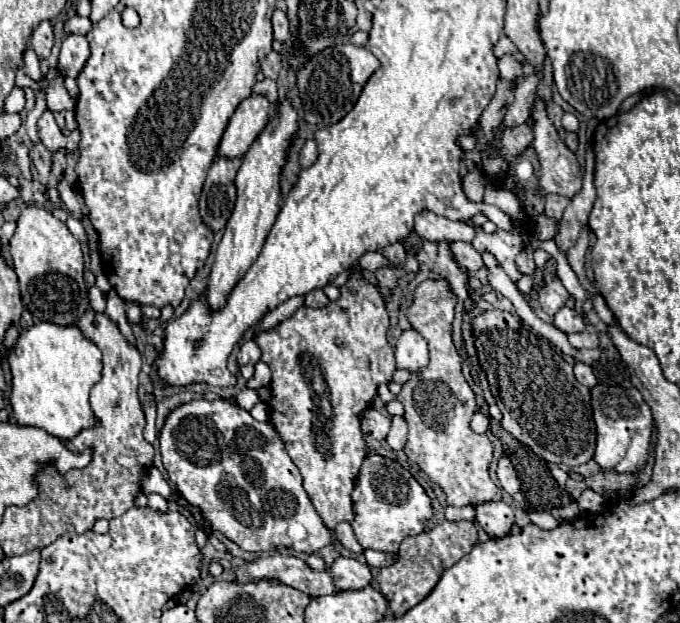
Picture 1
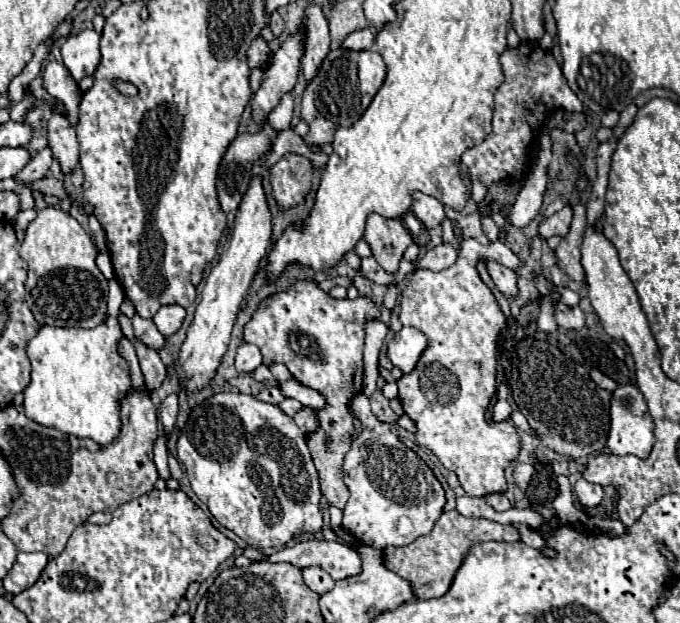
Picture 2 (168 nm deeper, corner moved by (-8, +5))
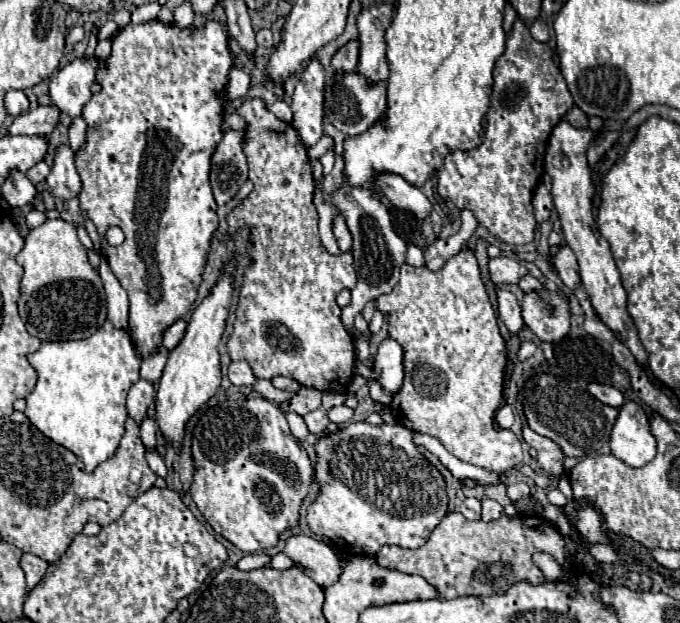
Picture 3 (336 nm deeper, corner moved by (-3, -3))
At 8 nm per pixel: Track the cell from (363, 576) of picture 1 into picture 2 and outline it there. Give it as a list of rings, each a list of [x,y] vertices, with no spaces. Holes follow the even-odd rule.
[[[317,538],[285,546],[283,550],[271,554],[269,562],[291,562],[299,568],[319,566],[331,574],[333,580],[343,580],[361,572],[361,558],[351,546]]]

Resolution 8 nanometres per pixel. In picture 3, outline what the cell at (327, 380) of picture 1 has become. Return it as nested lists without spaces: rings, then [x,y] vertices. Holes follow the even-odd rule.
[[[258,98],[244,100],[244,104],[238,108],[238,114],[248,122],[244,152],[248,158],[254,190],[248,194],[248,198],[244,198],[242,206],[238,206],[228,216],[228,224],[230,234],[244,224],[252,226],[252,264],[244,274],[234,332],[228,340],[228,354],[232,360],[246,360],[252,366],[256,378],[272,380],[274,376],[288,376],[306,388],[316,388],[322,392],[346,392],[354,378],[356,350],[352,334],[340,320],[340,306],[336,304],[336,296],[342,290],[351,290],[356,285],[358,277],[354,258],[348,252],[342,256],[332,256],[320,244],[318,212],[312,204],[314,180],[308,152],[300,142],[298,132],[268,112],[264,102]]]

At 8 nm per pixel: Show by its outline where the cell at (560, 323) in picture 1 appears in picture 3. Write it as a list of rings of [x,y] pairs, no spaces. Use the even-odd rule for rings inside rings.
[[[550,290],[530,292],[522,300],[522,318],[526,326],[542,340],[556,342],[570,332],[568,302]]]

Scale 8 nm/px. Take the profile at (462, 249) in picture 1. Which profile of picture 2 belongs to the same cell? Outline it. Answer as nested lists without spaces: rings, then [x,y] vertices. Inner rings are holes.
[[[487,262],[487,270],[489,270],[489,276],[493,278],[497,290],[505,296],[505,298],[515,298],[519,294],[519,288],[517,288],[517,274],[497,262]]]

